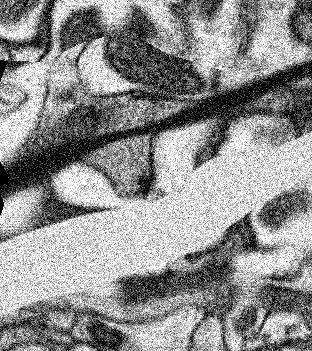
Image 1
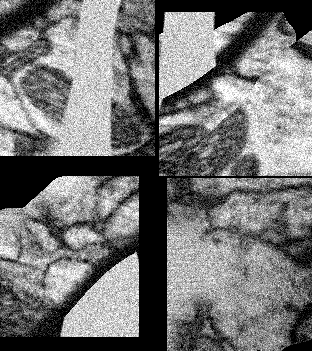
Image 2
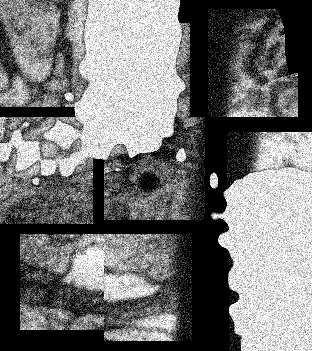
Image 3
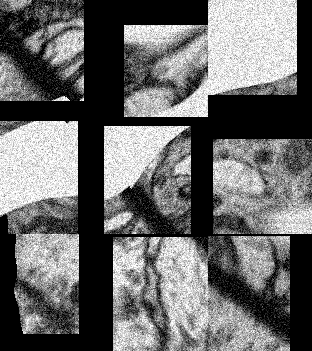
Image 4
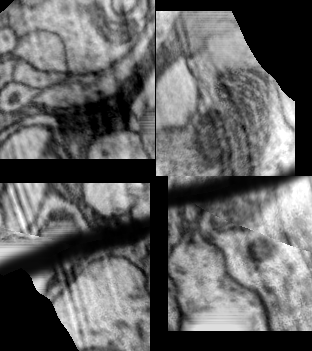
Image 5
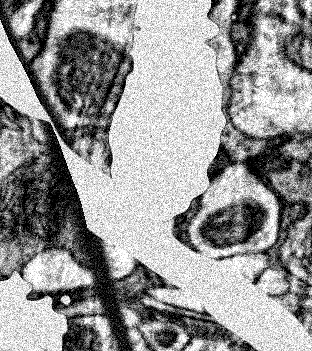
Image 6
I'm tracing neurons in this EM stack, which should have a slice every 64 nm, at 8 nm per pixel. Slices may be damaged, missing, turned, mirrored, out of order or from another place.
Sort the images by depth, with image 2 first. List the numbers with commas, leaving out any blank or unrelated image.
2, 3, 5, 6, 1, 4

